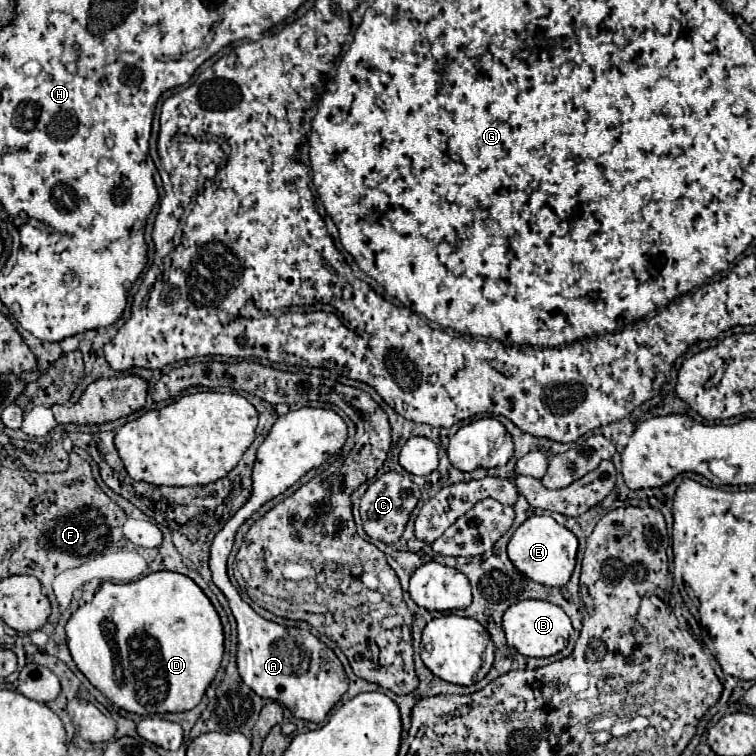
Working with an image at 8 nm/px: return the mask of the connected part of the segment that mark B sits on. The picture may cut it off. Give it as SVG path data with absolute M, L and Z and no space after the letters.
M525 599L511 605L503 615L503 629L507 635L507 645L515 647L525 657L551 657L565 649L573 627L567 613L549 601Z

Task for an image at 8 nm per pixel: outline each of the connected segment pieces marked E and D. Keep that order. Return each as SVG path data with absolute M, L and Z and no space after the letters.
M531 515L515 529L507 545L507 553L511 563L529 579L547 587L561 587L569 583L575 569L577 537L567 527L559 525L551 515Z
M157 571L131 583L103 583L93 601L71 615L65 629L77 669L113 705L137 715L193 709L205 695L223 659L223 627L215 607L195 581L173 571Z

